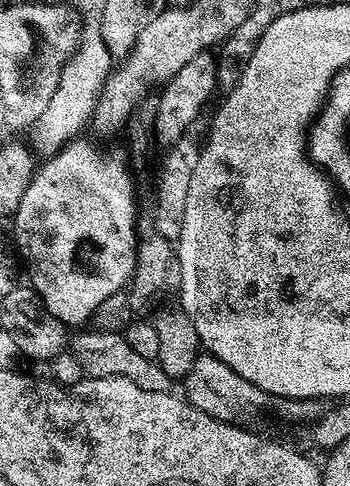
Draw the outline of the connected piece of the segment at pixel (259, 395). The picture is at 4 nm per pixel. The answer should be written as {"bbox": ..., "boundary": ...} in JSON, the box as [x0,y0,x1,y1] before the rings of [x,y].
{"bbox":[185,352,325,427],"boundary":[[[203,352],[193,368],[189,368],[185,379],[187,391],[185,397],[193,408],[205,412],[205,416],[213,416],[213,420],[231,422],[234,426],[250,427],[267,409],[276,410],[283,418],[292,418],[295,422],[314,424],[322,417],[325,406],[318,398],[272,398],[261,388],[249,384],[245,376],[237,376],[229,364],[217,360],[217,356]]]}

